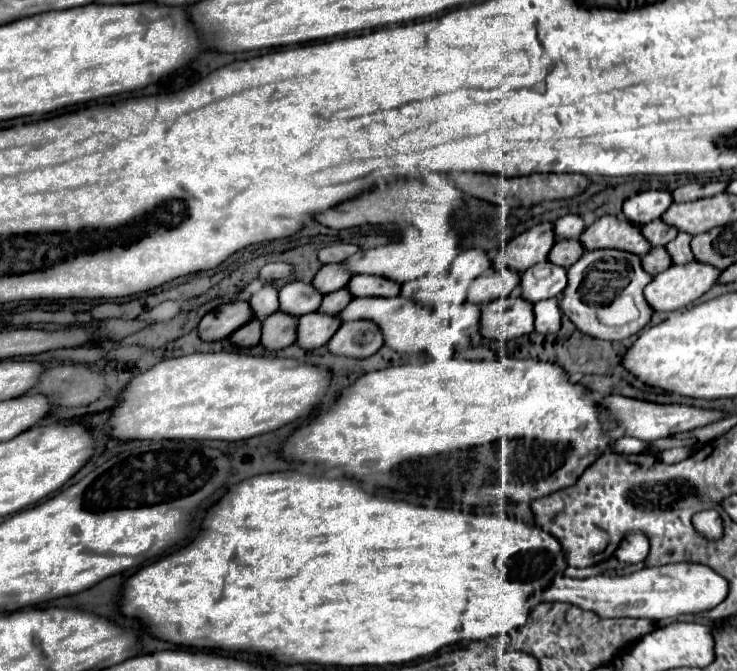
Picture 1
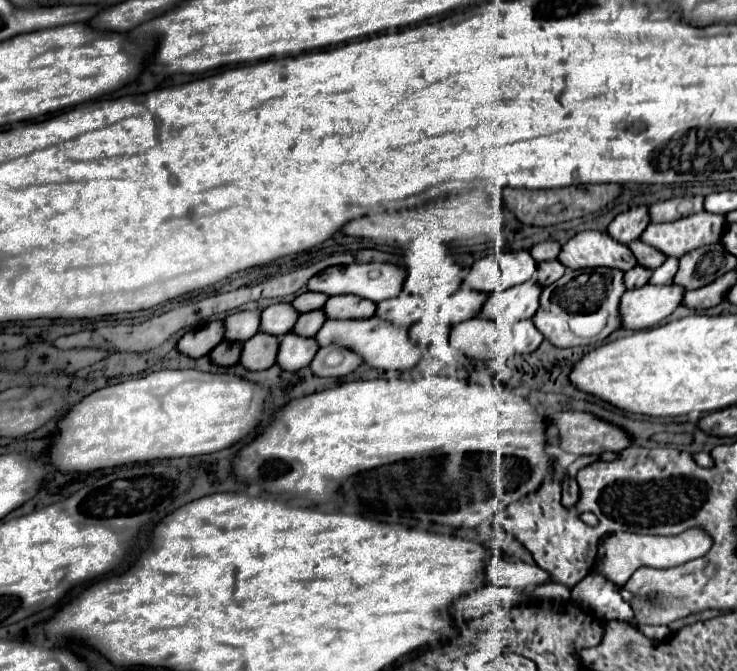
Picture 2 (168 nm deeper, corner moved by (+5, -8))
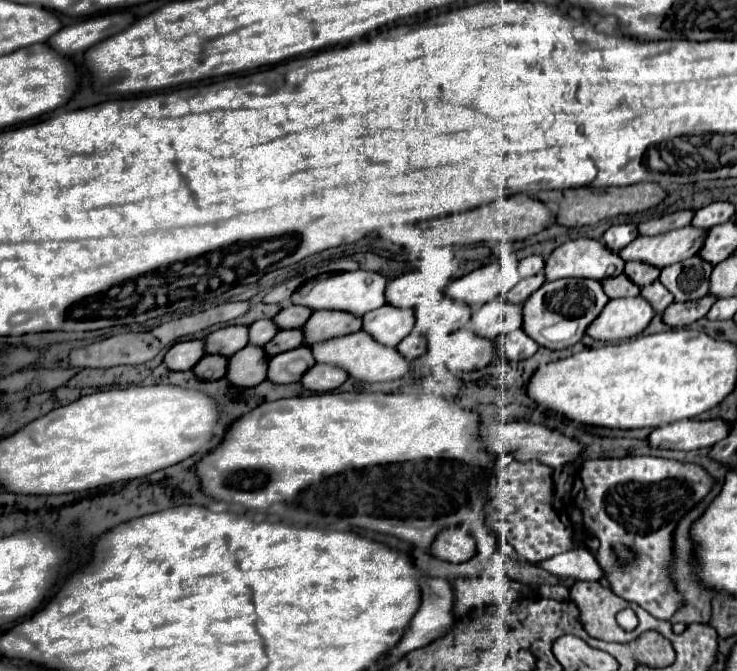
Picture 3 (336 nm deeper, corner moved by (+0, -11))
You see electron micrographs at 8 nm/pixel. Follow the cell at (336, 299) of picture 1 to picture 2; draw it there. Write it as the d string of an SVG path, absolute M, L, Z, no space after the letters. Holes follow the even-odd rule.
M315 310L315 312L307 312L307 314L301 314L295 322L295 328L291 328L293 334L297 336L305 336L305 338L313 338L317 334L317 330L323 326L325 322L325 316L323 316L323 310Z

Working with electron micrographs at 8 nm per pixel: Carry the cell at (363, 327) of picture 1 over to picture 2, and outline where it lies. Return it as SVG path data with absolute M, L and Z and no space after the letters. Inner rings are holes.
M327 346L315 354L309 368L319 378L341 378L351 374L359 364L361 358L351 350L339 346Z

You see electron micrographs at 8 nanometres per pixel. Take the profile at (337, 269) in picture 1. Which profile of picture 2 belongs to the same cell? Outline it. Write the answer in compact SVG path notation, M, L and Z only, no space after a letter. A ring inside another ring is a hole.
M303 292L291 304L293 304L295 310L299 310L299 314L305 314L305 312L321 310L323 304L325 304L325 300L327 300L327 296L321 296L317 292Z

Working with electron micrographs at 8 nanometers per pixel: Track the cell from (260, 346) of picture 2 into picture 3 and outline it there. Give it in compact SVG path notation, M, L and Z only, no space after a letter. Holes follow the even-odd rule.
M246 345L228 361L226 379L238 387L254 387L268 375L268 355L262 347Z

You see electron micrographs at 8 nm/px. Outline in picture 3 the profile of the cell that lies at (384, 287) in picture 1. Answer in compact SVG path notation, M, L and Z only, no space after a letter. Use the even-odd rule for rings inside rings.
M328 309L314 311L312 317L304 325L304 333L306 333L304 345L310 347L318 341L348 335L348 333L360 331L360 329L362 329L362 317L356 317L352 313L328 311Z

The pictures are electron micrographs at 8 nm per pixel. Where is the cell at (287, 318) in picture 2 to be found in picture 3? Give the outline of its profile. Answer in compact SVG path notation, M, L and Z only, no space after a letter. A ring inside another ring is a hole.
M260 319L250 325L250 343L264 347L268 341L272 341L272 337L276 337L278 331L280 327L272 319Z

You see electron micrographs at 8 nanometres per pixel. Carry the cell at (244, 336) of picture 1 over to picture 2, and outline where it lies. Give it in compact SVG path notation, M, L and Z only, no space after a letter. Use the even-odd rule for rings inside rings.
M225 340L221 344L217 344L209 352L211 362L217 364L217 366L235 366L239 362L239 356L241 356L241 346L239 344L225 342Z

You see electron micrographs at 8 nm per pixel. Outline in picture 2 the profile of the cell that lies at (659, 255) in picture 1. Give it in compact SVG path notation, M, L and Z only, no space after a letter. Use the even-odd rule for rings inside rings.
M635 266L635 268L631 268L631 270L627 270L627 272L623 274L623 282L625 282L625 288L627 288L627 290L645 286L649 278L651 278L651 270L639 268L639 266Z

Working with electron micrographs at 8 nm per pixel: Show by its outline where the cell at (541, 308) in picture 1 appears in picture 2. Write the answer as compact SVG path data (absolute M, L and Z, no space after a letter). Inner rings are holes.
M521 320L513 326L513 342L517 354L529 354L537 350L537 346L543 342L543 336L537 328L533 328L531 320Z

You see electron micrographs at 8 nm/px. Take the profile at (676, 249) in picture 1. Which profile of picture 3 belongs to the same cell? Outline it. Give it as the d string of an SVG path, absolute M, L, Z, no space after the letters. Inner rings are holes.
M660 281L650 283L648 287L642 287L642 293L640 293L640 295L642 295L644 299L648 299L658 313L664 313L664 309L674 301L674 299L672 299L672 293L670 293L666 287L662 287Z

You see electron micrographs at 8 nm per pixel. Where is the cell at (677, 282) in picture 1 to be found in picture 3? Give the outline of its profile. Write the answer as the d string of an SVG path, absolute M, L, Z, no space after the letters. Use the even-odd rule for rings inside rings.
M644 297L610 299L602 315L590 325L588 335L598 341L620 341L640 335L656 317L654 307Z

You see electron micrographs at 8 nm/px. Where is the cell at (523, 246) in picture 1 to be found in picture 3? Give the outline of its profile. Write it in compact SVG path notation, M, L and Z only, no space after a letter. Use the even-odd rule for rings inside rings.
M496 261L452 281L444 293L454 301L480 307L482 303L488 303L496 297L504 297L520 281L518 263Z

